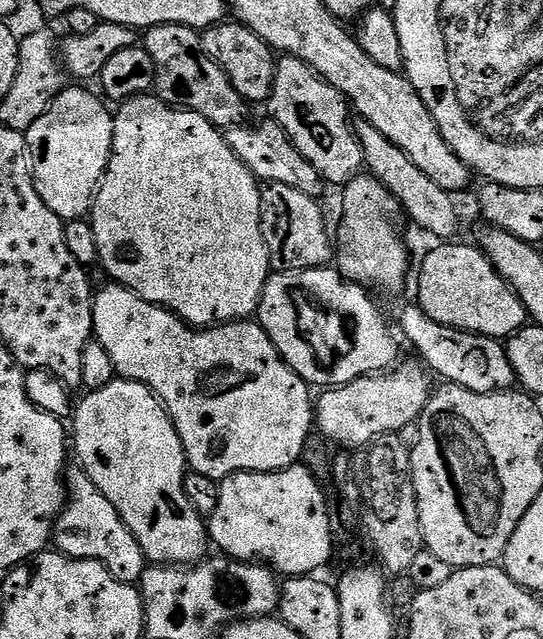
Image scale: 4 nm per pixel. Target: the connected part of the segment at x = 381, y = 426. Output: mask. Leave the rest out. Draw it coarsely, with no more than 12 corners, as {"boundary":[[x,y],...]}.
{"boundary":[[419,360],[321,392],[314,425],[356,451],[419,422]]}

